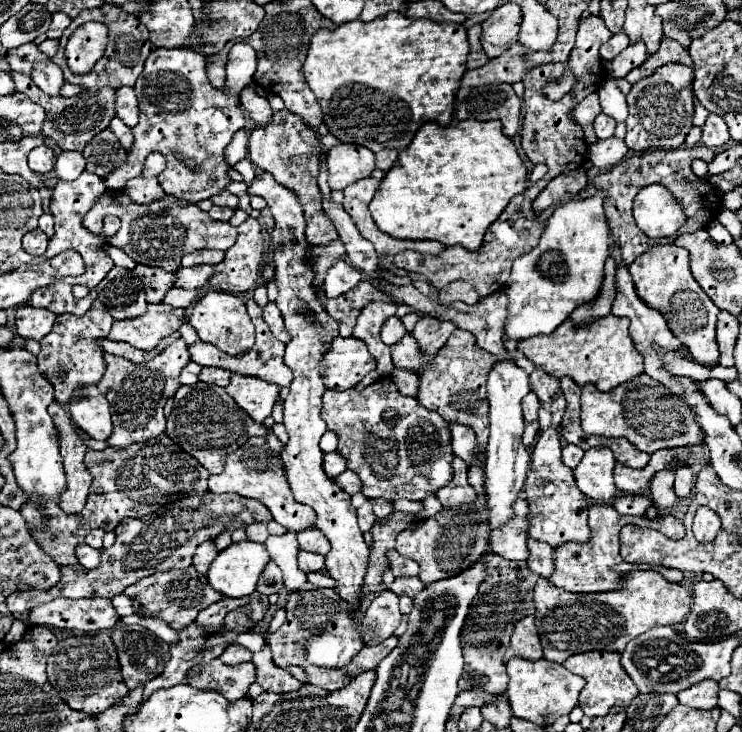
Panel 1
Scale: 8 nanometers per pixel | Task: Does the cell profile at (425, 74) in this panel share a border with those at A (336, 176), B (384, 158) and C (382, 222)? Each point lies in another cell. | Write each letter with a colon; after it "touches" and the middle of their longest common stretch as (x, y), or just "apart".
A: touches (359, 145)
B: touches (388, 147)
C: touches (425, 125)

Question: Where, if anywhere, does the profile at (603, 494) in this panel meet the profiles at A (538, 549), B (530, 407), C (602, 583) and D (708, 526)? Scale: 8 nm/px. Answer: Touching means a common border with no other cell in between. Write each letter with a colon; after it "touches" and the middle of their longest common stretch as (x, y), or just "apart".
A: apart
B: apart
C: touches (601, 502)
D: apart

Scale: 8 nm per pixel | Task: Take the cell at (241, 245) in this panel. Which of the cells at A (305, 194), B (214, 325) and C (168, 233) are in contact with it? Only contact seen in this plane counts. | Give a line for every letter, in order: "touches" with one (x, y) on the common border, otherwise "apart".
A: apart
B: touches (221, 290)
C: touches (235, 240)

